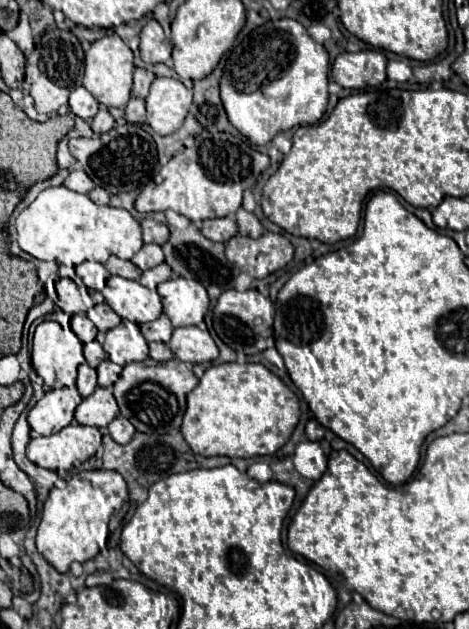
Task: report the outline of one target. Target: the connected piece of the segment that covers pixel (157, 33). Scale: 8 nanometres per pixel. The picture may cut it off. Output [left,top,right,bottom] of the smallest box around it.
[140,20,172,64]

